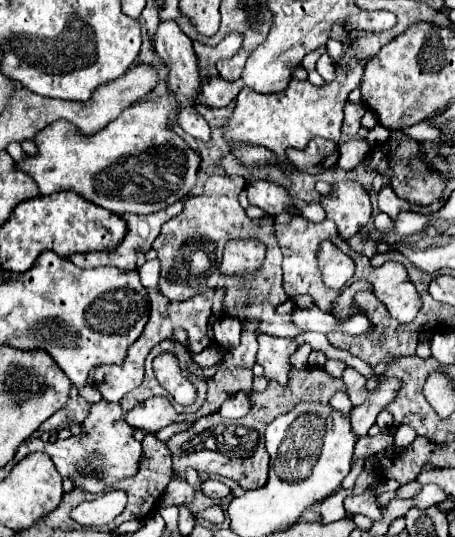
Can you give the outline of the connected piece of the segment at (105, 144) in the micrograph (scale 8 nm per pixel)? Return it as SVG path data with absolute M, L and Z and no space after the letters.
M162 96L160 100L142 100L132 106L128 106L116 120L112 120L108 126L104 126L100 132L92 136L80 134L78 128L72 128L72 124L60 120L56 124L50 124L40 134L34 136L38 154L26 156L22 162L16 162L16 170L30 174L34 182L38 184L40 194L52 194L60 190L72 190L86 198L88 202L102 206L110 212L132 212L132 214L154 214L176 200L184 200L190 196L192 186L196 184L196 172L200 168L200 156L178 136L168 128L168 122L172 116L176 116L176 110L180 104L170 98Z

